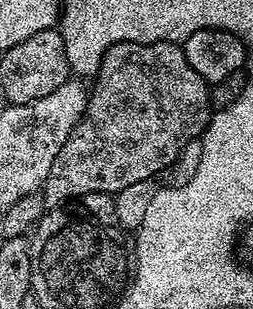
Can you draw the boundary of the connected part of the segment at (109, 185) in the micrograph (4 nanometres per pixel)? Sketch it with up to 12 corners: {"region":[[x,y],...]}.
{"region":[[182,44],[103,53],[48,206],[158,178],[211,121]]}

